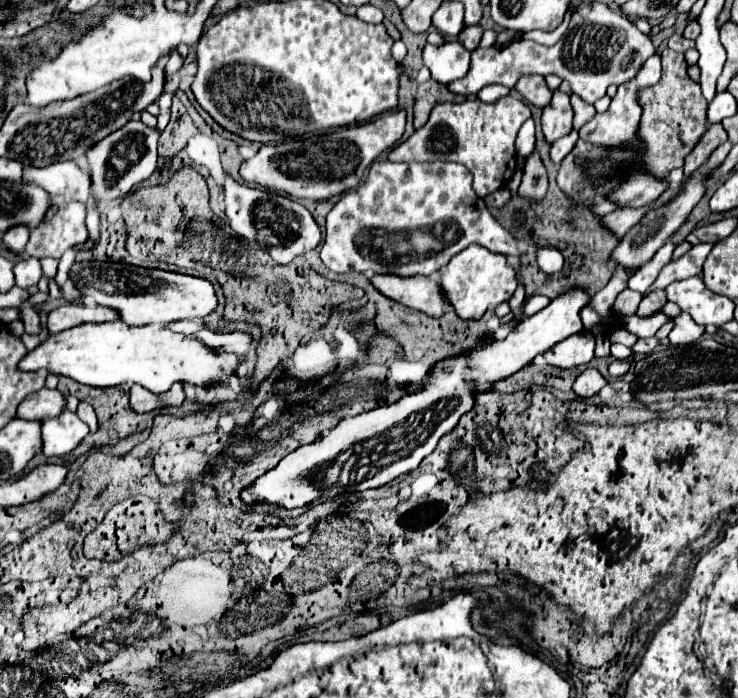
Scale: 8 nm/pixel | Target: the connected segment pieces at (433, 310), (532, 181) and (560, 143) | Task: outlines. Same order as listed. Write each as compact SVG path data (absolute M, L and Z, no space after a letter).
M373 275L371 285L385 297L427 313L431 317L443 315L443 293L439 285L423 275L417 277L397 277L397 275Z
M533 151L523 169L523 179L519 185L519 195L521 197L533 197L533 199L543 199L547 193L547 171L539 159L539 153Z
M571 131L569 135L557 139L555 145L551 145L551 161L553 161L553 163L561 163L563 157L573 149L573 145L577 143L577 139L579 139L579 137L577 137L577 131Z

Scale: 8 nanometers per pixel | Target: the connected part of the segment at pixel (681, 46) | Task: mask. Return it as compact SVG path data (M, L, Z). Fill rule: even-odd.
M675 33L668 39L668 47L674 51L685 53L689 48L695 47L695 42Z

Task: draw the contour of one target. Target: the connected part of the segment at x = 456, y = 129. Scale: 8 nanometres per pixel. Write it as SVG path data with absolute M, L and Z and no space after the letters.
M503 97L497 103L483 103L479 99L465 103L439 103L433 107L425 127L417 129L407 141L389 151L389 161L455 161L469 167L473 173L473 189L485 197L503 187L515 171L515 135L519 127L531 117L525 103L515 97Z

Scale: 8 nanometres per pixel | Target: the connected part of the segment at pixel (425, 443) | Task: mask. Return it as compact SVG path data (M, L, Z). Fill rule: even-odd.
M569 289L567 293L551 299L549 305L535 315L523 317L517 323L517 329L503 341L495 339L467 357L451 357L437 363L429 371L423 391L409 393L393 405L343 419L319 441L289 453L275 469L259 477L253 487L245 489L241 499L245 503L269 501L287 509L297 509L313 503L315 499L327 499L343 491L377 489L391 483L395 477L417 469L419 463L433 453L437 441L457 425L459 417L473 409L475 399L469 383L475 381L477 385L491 385L499 379L505 379L529 365L535 355L545 353L551 349L551 345L563 341L563 337L583 331L579 313L589 301L591 297L585 289Z

